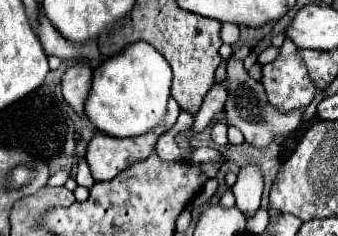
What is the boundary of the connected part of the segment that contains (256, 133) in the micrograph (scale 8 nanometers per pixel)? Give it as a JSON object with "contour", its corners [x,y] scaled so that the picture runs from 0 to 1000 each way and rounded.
{"contour":[[[678,258],[672,267],[672,326],[683,343],[678,411],[666,436],[672,521],[701,538],[719,564],[725,606],[737,606],[760,631],[790,631],[802,606],[820,606],[820,614],[837,606],[843,581],[855,581],[861,564],[873,564],[891,538],[902,453],[855,470],[855,479],[837,479],[837,470],[802,453],[802,436],[790,436],[790,394],[778,386],[778,360],[731,318],[731,301],[719,292],[719,258]]]}

